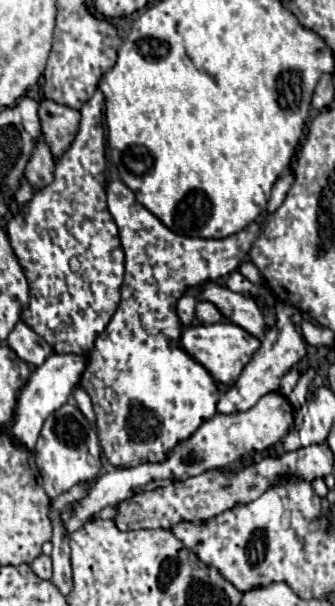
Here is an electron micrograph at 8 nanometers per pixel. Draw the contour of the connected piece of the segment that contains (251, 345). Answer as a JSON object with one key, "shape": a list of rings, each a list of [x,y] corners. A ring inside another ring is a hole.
{"shape":[[[214,323],[214,325],[190,325],[182,329],[180,335],[180,347],[198,363],[202,363],[202,367],[208,369],[208,373],[224,383],[230,385],[238,379],[238,375],[242,373],[242,367],[250,361],[250,357],[254,355],[254,351],[260,347],[260,341],[250,335],[248,331],[244,331],[242,327],[234,325],[234,323]]]}

